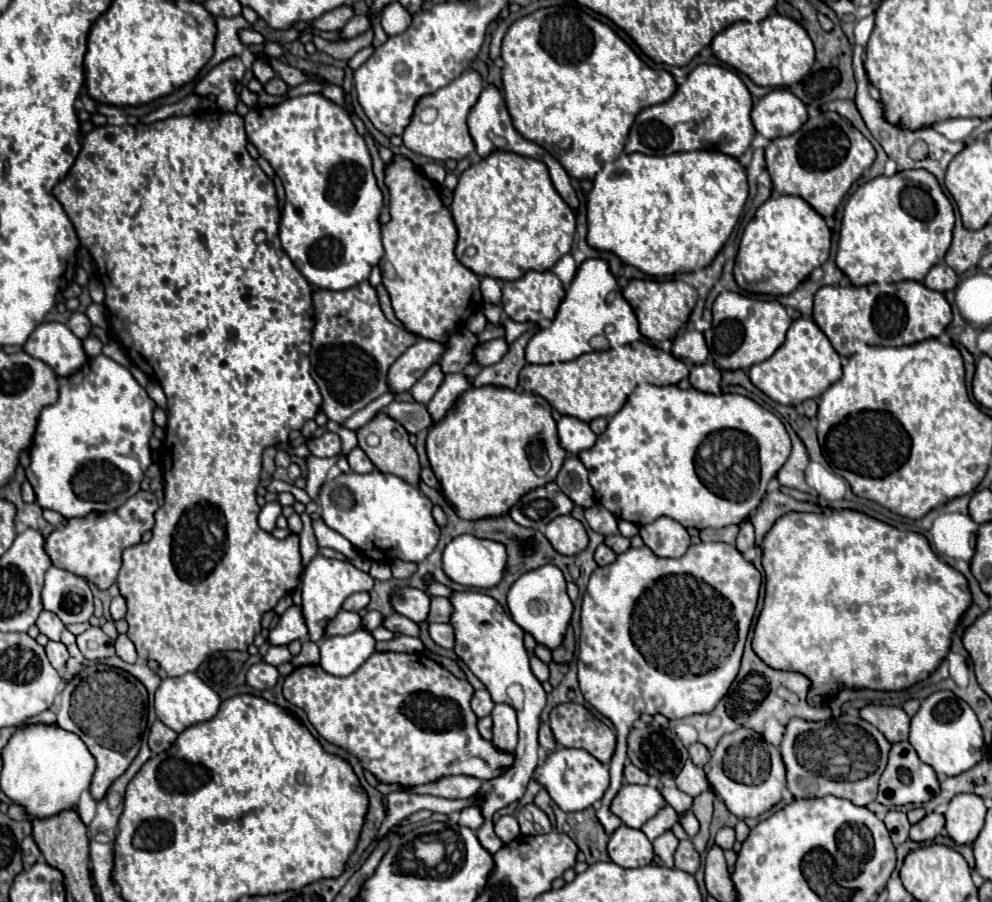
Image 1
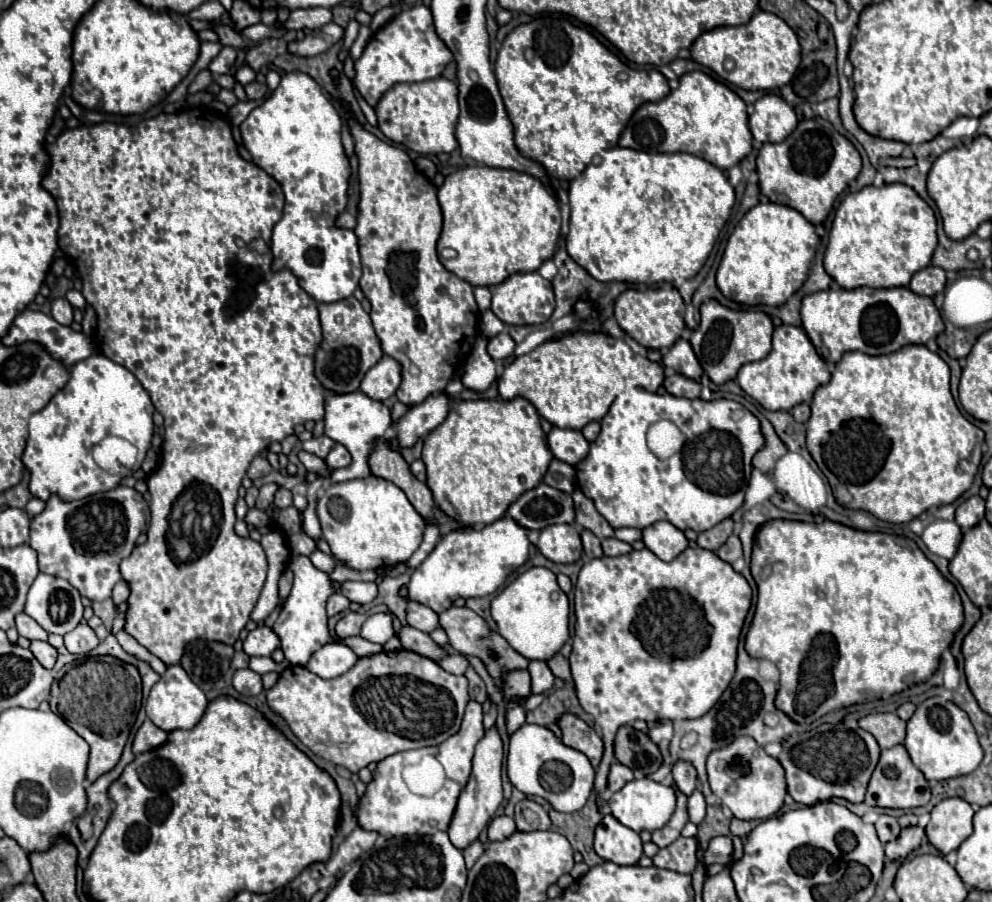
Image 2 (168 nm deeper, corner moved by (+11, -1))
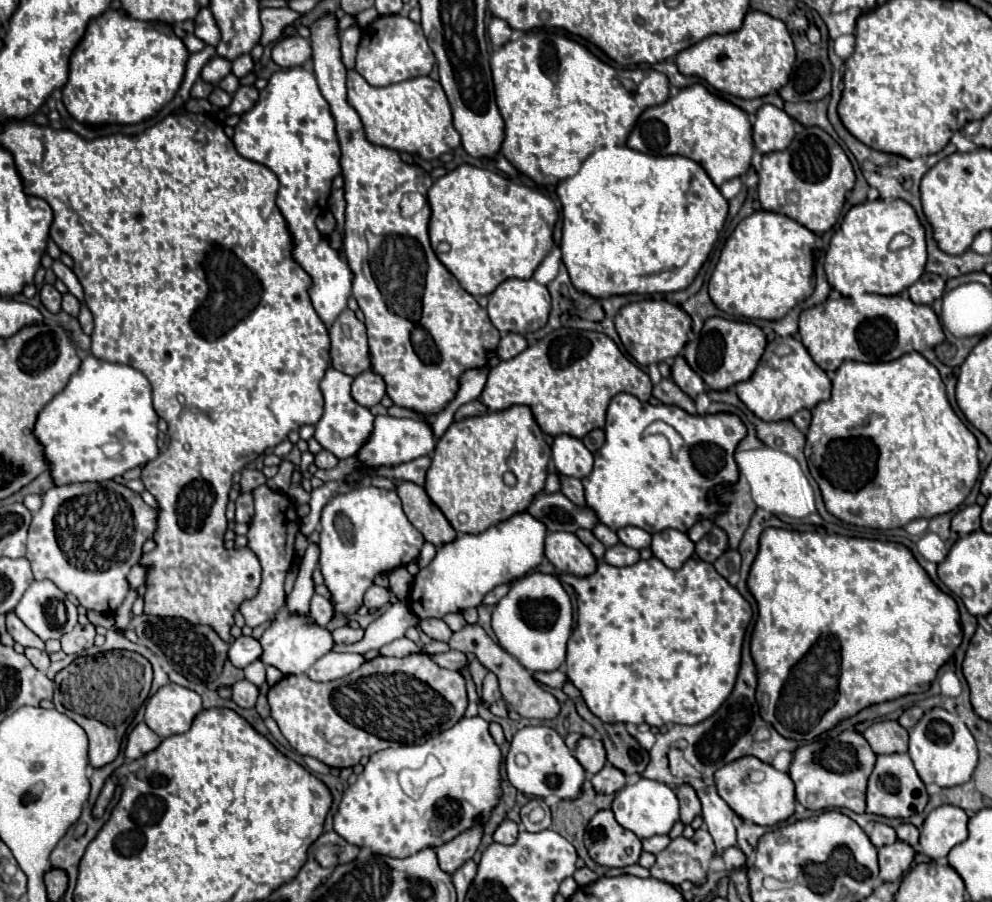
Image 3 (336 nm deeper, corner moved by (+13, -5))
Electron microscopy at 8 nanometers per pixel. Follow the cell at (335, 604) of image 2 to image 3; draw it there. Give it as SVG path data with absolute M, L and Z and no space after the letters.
M313 595L311 599L311 617L317 625L327 625L331 619L333 619L333 609L331 609L331 603L329 599L321 597L321 595Z

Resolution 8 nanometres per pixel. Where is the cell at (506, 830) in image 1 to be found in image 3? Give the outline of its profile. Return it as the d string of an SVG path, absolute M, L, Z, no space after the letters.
M505 819L505 821L497 827L497 831L495 831L493 839L495 839L495 843L505 843L505 845L511 845L511 843L515 843L517 833L519 833L517 823L515 823L515 821Z

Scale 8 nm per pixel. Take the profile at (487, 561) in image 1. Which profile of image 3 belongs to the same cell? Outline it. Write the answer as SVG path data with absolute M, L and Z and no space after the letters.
M527 511L517 513L479 535L459 535L455 541L439 547L435 559L415 575L407 599L409 607L419 619L441 619L447 613L479 607L493 587L527 575L543 561L545 535L547 527Z

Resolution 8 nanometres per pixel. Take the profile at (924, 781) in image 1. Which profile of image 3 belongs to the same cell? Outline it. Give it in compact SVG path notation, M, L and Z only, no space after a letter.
M893 753L893 755L879 755L875 769L869 777L867 787L867 813L883 815L883 817L901 817L907 819L915 813L923 813L927 805L927 791L917 775L917 769L907 753Z

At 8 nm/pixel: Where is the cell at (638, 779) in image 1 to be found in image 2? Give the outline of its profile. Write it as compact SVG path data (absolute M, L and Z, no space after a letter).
M613 763L611 771L609 771L609 781L607 781L607 789L609 791L619 791L625 783L629 783L633 779L633 771L621 763Z

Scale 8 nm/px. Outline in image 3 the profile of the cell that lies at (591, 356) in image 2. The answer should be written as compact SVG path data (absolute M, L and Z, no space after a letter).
M557 329L517 357L491 367L479 401L489 411L527 405L543 433L553 437L565 433L583 439L589 431L605 425L609 401L617 393L625 391L639 401L649 401L651 387L649 375L629 361L605 333Z

